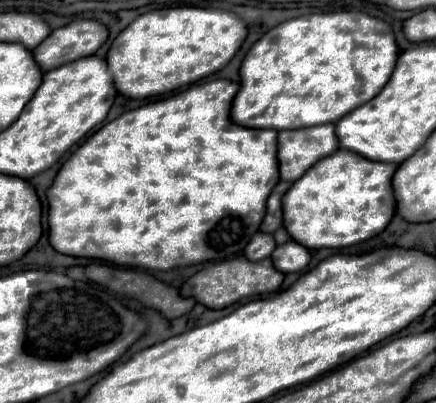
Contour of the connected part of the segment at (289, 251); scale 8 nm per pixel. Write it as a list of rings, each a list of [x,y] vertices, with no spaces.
[[[288,241],[288,243],[280,245],[280,247],[276,247],[270,257],[272,257],[272,263],[274,263],[276,271],[280,271],[284,275],[302,271],[310,261],[308,249],[300,247],[296,241]]]

